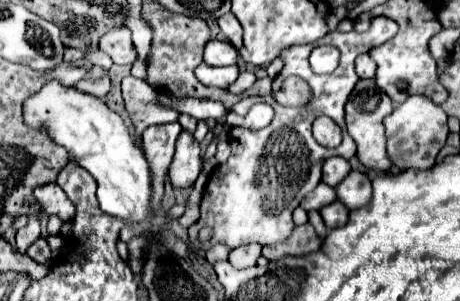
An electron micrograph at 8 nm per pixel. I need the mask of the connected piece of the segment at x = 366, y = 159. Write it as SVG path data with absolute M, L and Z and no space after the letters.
M374 79L356 83L356 87L346 103L346 125L348 125L350 137L358 145L356 157L368 169L388 171L392 167L392 161L386 155L386 139L384 139L384 125L382 125L382 119L390 113L392 113L392 101L388 99L388 95L384 95L384 91L380 91L380 87L376 87Z

